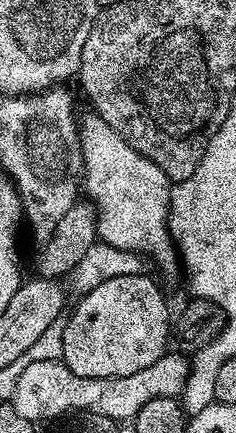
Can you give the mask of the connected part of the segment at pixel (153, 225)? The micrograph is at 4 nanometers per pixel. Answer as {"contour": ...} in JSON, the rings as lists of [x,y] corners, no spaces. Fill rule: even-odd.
{"contour":[[[89,111],[83,114],[80,125],[80,150],[84,156],[84,168],[82,170],[82,189],[87,200],[94,206],[94,216],[96,218],[96,235],[103,244],[139,253],[141,258],[153,257],[158,264],[164,265],[171,257],[174,257],[174,242],[172,234],[168,230],[168,212],[172,202],[173,182],[158,167],[158,163],[150,163],[150,159],[143,157],[106,119],[102,119],[99,113]]]}

